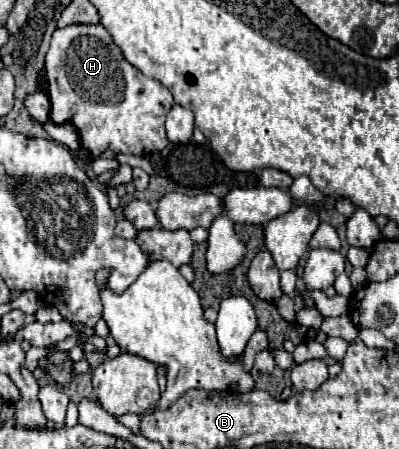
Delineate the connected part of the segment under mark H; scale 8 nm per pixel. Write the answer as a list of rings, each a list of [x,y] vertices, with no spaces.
[[[69,25],[57,29],[51,39],[51,47],[45,57],[45,75],[47,75],[47,93],[51,101],[49,119],[57,125],[71,123],[77,127],[81,145],[93,155],[99,157],[107,147],[115,153],[127,155],[145,155],[151,151],[161,151],[169,139],[165,133],[165,117],[173,107],[173,95],[159,81],[145,77],[139,69],[135,69],[113,43],[109,31],[95,25]]]

